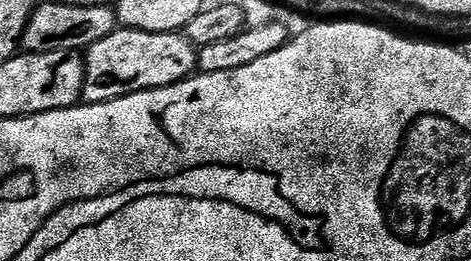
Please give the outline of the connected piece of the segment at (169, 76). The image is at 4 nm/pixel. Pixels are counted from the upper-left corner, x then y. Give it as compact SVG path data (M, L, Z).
M117 27L106 39L98 39L84 53L86 79L83 100L87 104L106 103L167 85L177 85L197 72L198 49L188 42L183 32L151 33Z

